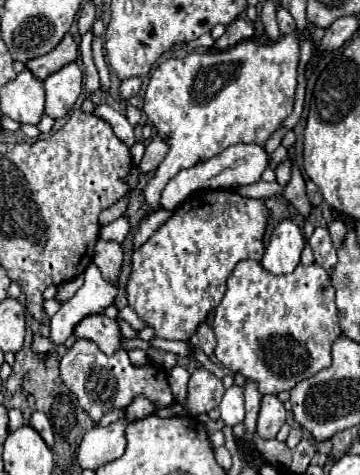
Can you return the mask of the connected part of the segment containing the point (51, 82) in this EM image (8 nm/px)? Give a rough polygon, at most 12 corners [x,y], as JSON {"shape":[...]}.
{"shape":[[70,63],[44,81],[44,113],[68,115],[82,93],[82,69]]}

